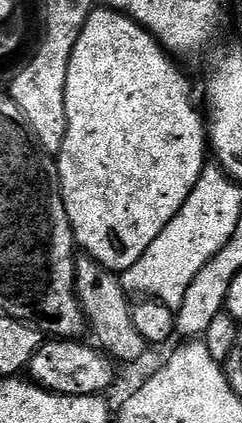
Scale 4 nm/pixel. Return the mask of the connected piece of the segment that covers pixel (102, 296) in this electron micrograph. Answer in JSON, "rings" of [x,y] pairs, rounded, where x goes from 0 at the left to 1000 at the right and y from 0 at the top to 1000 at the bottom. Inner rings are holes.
{"rings":[[[326,610],[310,617],[310,702],[326,709],[335,733],[360,754],[372,792],[393,792],[388,811],[479,853],[512,851],[541,861],[616,830],[616,816],[591,792],[558,775],[550,728],[525,707],[533,693],[508,664],[479,645],[397,615]]]}

